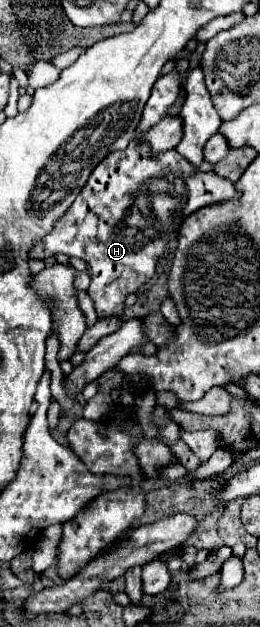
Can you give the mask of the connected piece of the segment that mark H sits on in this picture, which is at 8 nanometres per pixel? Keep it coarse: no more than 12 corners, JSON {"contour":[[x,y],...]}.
{"contour":[[131,141],[29,251],[83,259],[101,319],[201,207],[237,199],[175,149]]}

